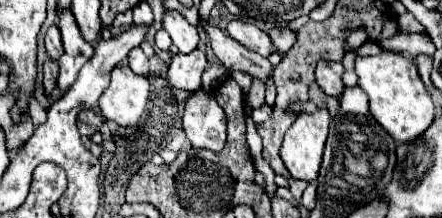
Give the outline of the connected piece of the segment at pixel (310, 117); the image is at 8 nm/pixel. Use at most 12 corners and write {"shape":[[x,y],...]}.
{"shape":[[301,114],[279,156],[291,178],[317,178],[331,116]]}

